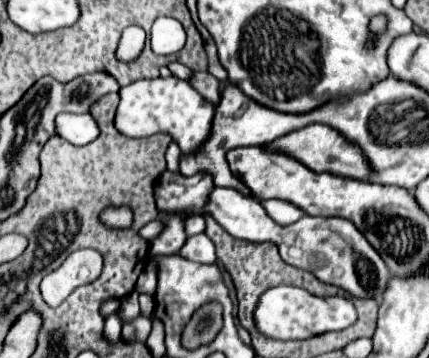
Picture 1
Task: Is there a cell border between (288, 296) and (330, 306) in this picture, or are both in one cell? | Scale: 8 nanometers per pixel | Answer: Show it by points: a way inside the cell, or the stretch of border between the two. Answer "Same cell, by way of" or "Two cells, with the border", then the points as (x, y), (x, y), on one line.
Same cell, by way of (309, 300)

